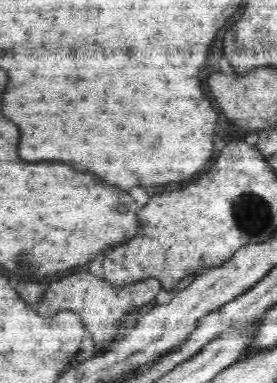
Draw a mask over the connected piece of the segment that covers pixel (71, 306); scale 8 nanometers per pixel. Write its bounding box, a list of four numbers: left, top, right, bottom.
[36,271,161,347]

